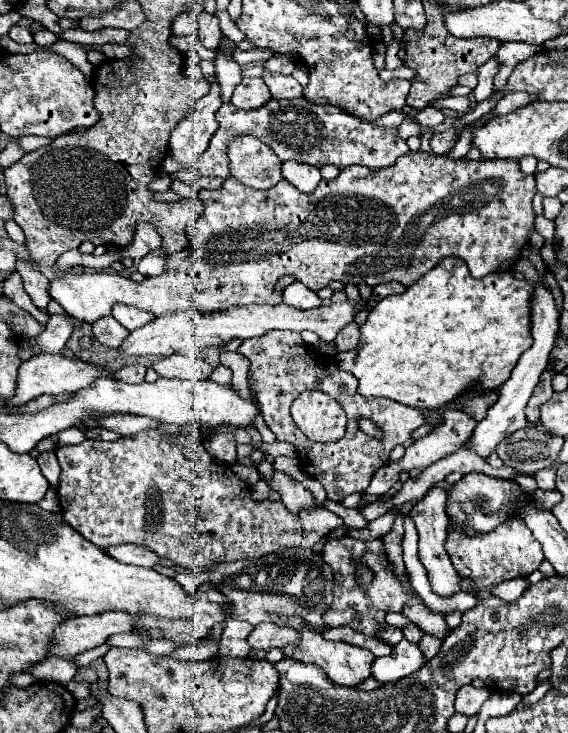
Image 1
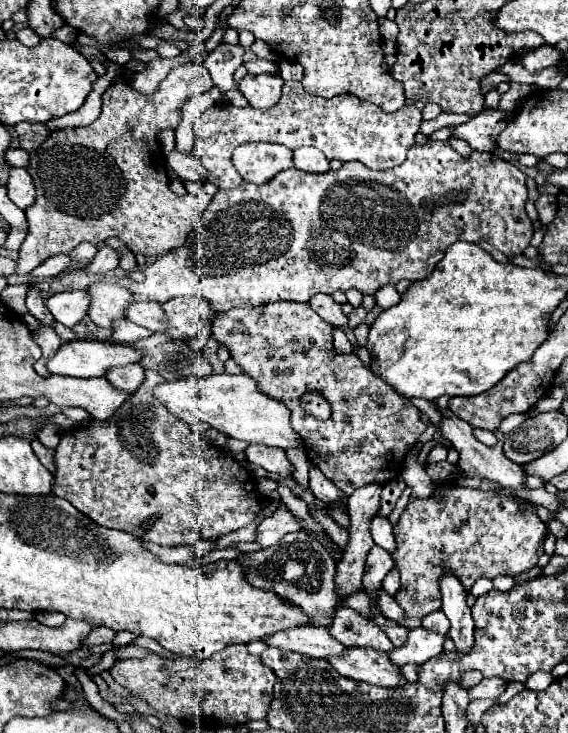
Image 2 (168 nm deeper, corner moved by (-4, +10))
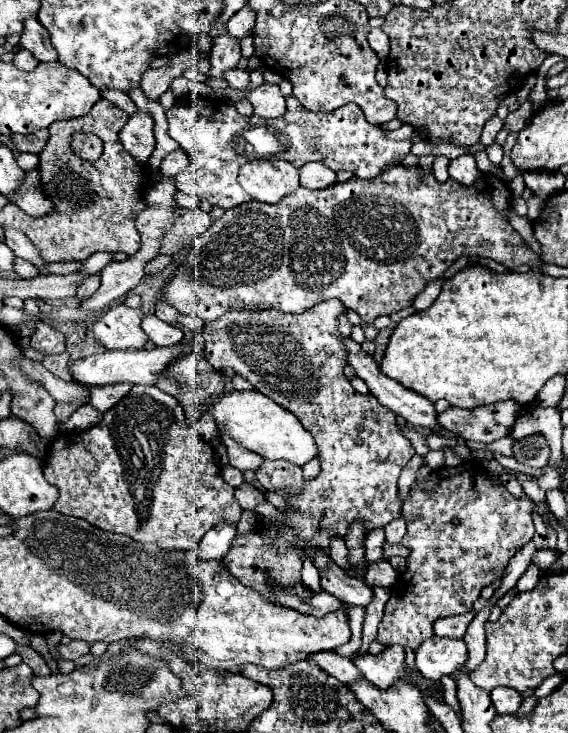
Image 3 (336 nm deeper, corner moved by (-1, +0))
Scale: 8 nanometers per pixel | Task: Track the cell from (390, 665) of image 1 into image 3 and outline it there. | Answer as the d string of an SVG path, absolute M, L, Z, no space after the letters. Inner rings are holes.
M432 636L416 650L416 666L428 680L440 680L442 676L452 676L456 668L464 666L468 660L468 650L464 640L438 638Z

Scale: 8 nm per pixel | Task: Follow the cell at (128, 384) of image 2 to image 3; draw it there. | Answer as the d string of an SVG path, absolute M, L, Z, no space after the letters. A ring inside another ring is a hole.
M112 384L112 386L104 386L104 388L90 388L90 404L96 410L106 412L118 400L122 400L130 392L130 388L132 388L132 384Z

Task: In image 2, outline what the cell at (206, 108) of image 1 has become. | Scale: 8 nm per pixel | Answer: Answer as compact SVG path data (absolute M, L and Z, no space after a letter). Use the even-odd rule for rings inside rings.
M219 44L207 58L205 58L205 68L209 70L213 78L213 86L219 88L221 92L237 88L233 80L233 72L237 66L243 64L243 46L229 46L229 44Z

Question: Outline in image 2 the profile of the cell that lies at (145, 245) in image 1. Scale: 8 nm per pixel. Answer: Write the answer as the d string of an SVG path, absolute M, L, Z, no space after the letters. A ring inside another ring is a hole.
M101 246L95 254L95 258L91 260L87 272L91 274L105 274L109 270L115 270L119 266L119 252L113 250L111 246Z

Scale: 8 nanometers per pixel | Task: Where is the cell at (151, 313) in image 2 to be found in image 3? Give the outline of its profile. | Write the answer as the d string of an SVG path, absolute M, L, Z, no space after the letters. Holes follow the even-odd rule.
M150 314L150 316L144 316L142 320L142 330L148 334L148 338L156 344L156 346L174 346L178 344L184 334L180 328L172 326L172 324L164 324L158 316Z

